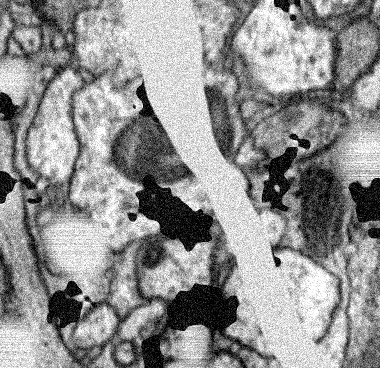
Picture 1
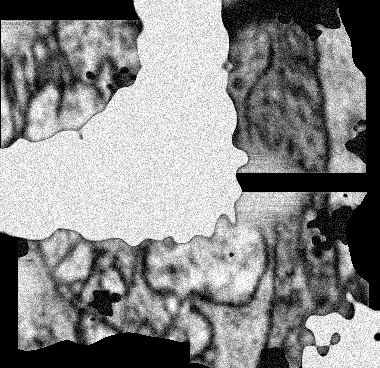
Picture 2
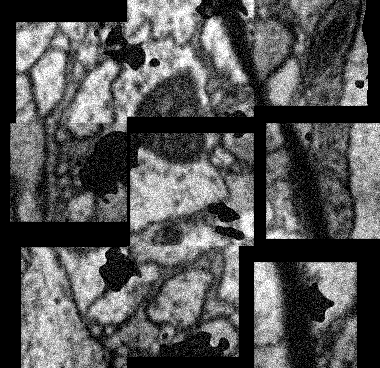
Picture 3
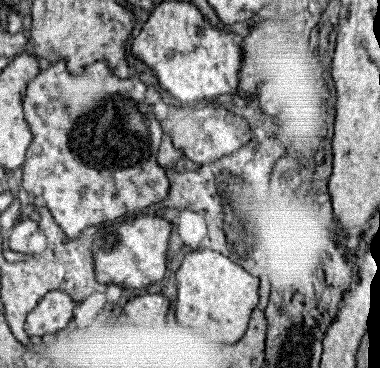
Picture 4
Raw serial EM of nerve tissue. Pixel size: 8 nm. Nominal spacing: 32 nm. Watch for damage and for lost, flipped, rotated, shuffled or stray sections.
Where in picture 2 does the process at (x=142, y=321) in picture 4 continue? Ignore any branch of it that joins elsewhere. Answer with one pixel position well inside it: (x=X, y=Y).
(x=176, y=265)

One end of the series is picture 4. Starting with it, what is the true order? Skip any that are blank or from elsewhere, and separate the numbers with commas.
4, 1, 3, 2

